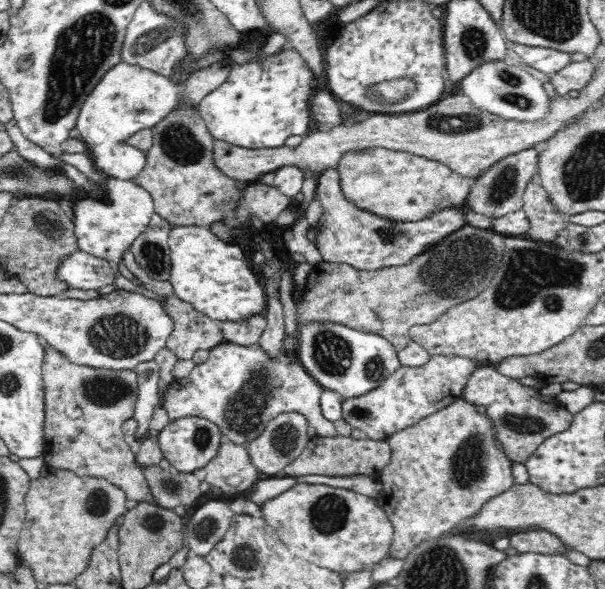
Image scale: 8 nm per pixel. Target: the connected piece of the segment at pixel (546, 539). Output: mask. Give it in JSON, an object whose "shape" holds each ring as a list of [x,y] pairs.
{"shape":[[[548,531],[517,532],[508,539],[509,548],[513,553],[536,552],[554,555],[563,545],[563,542],[558,537]]]}

